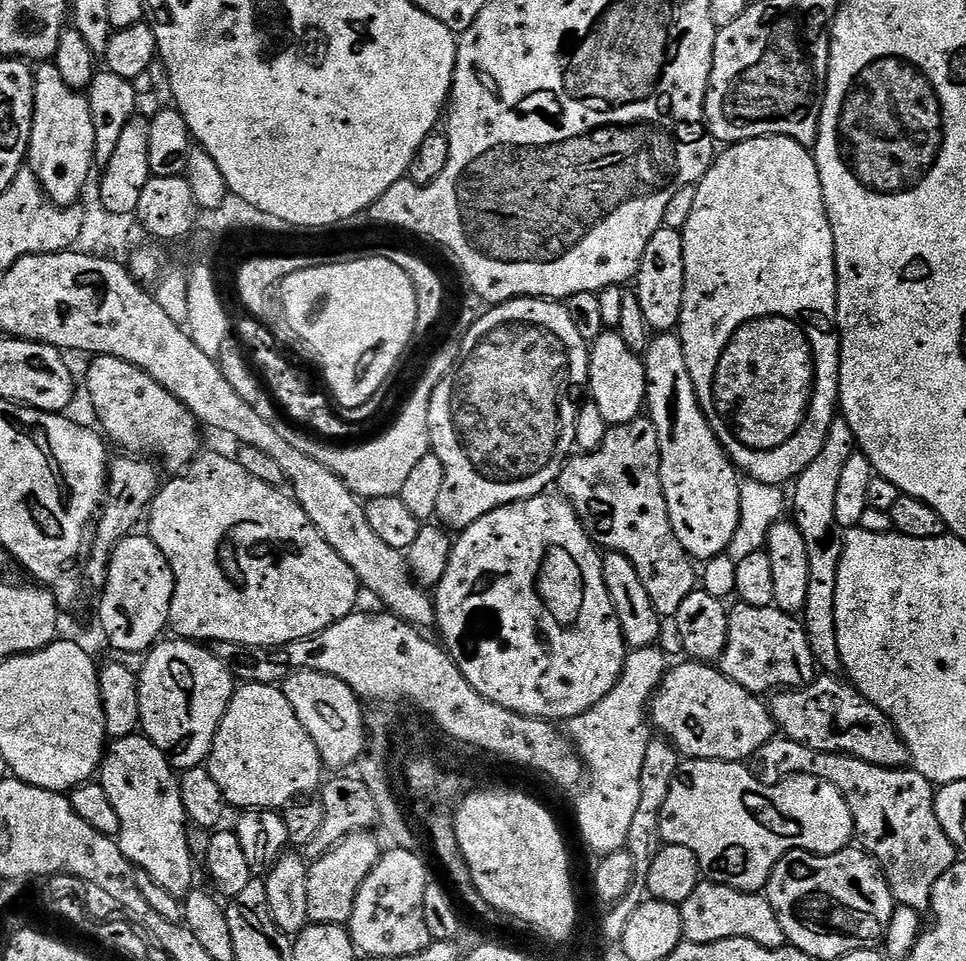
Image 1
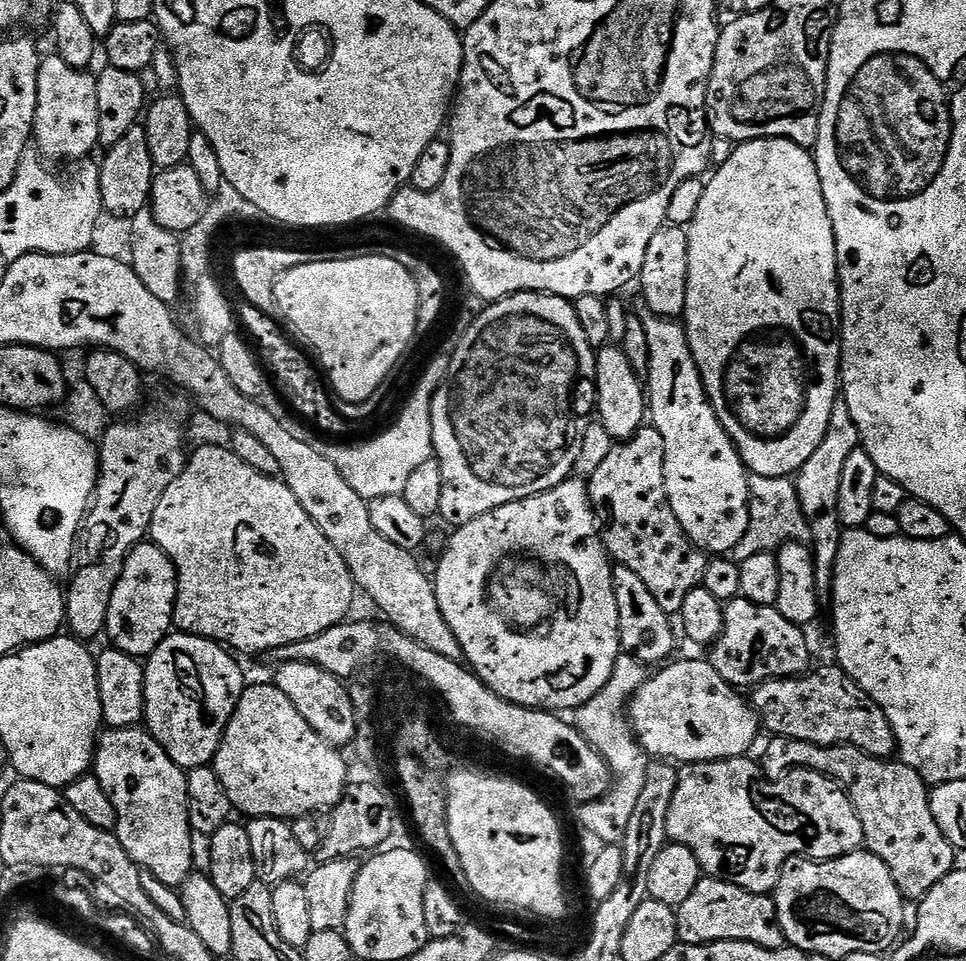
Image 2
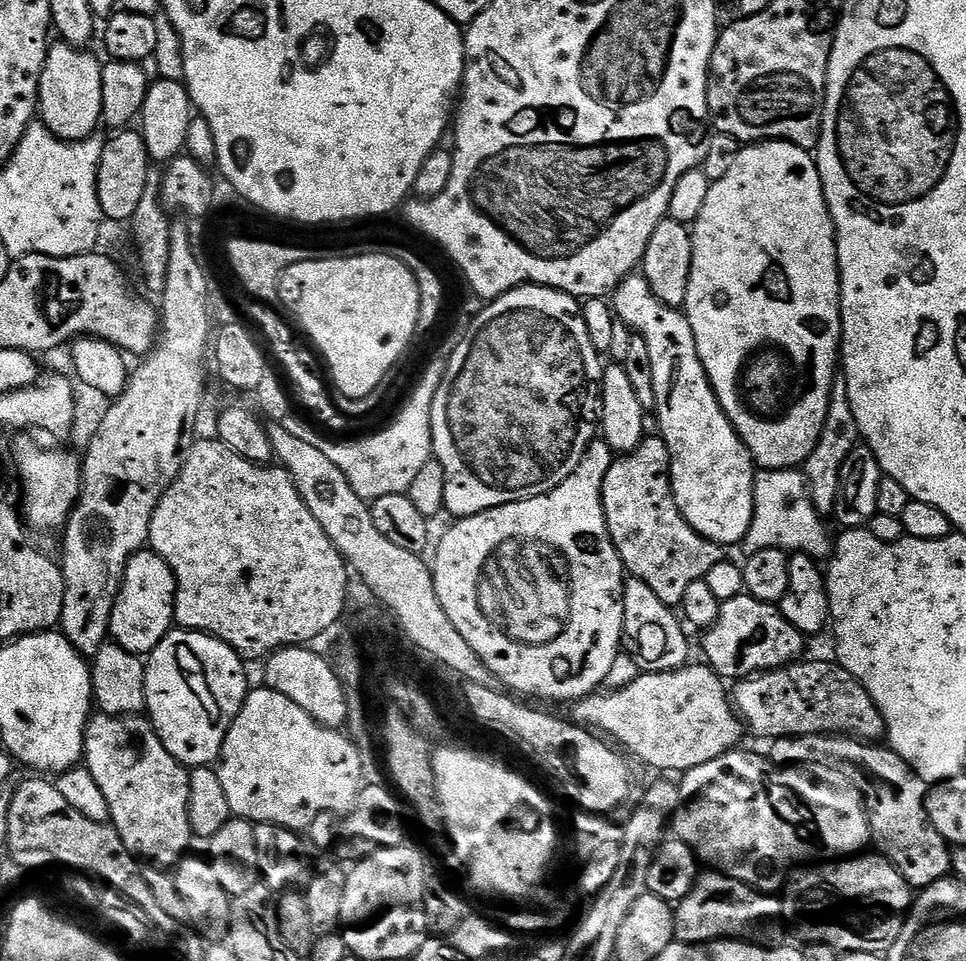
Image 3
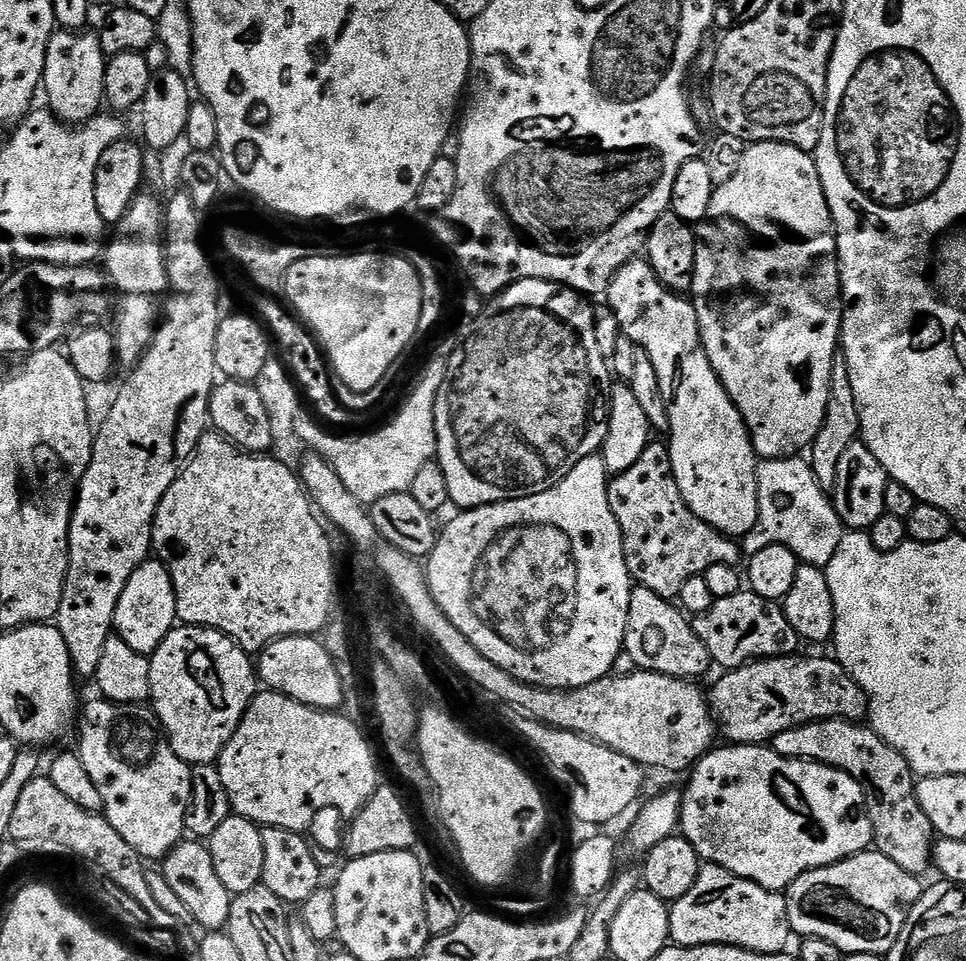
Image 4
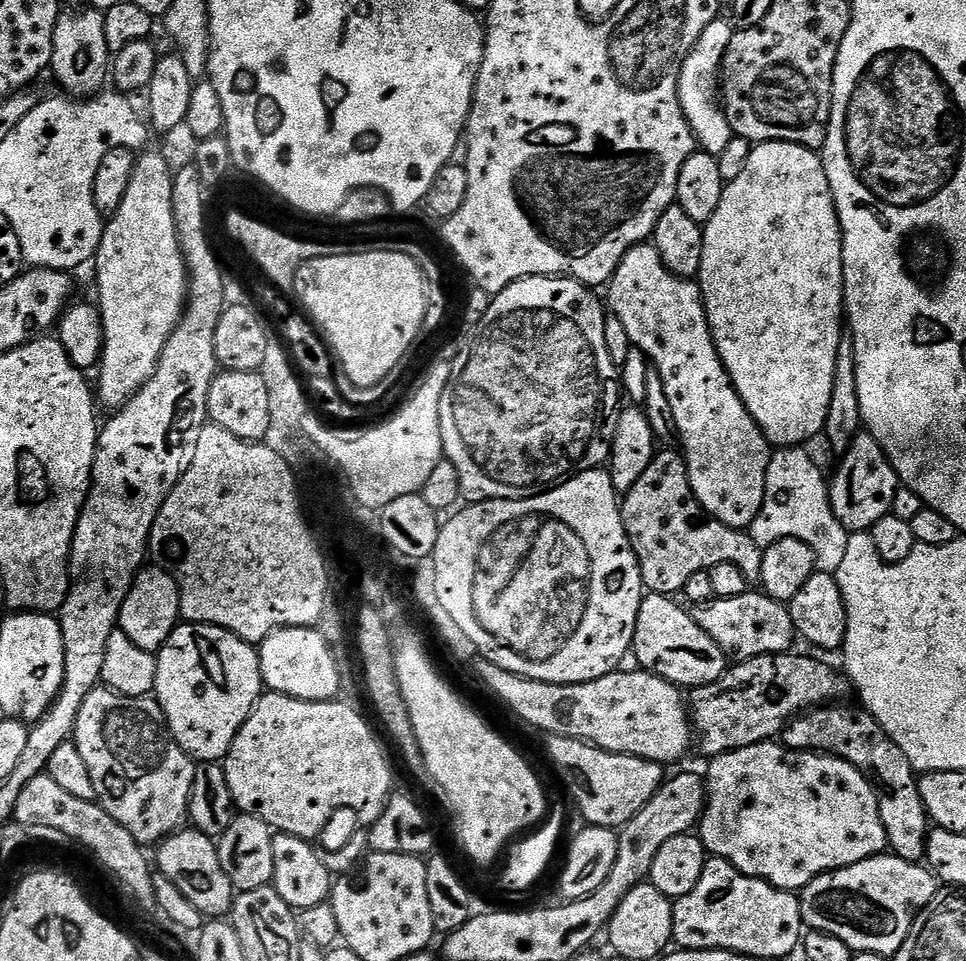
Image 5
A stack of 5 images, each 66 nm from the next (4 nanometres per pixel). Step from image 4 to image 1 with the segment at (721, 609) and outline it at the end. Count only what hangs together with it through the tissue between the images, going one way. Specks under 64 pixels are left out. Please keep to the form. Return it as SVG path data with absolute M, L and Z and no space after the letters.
M733 603L728 613L728 641L718 661L718 667L728 680L738 682L753 694L775 693L777 690L804 688L818 675L816 659L812 657L808 635L795 615L779 608L755 608Z

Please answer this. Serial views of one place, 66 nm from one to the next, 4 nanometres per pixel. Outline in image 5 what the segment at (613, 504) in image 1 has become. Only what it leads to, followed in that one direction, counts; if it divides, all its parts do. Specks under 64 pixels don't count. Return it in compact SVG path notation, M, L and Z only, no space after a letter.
M660 450L652 457L643 474L628 492L623 493L620 514L630 546L637 558L642 574L642 582L649 593L675 597L683 593L686 582L693 574L706 572L719 564L733 564L742 570L749 582L759 581L762 566L762 549L753 542L747 531L731 528L707 515L700 503L692 499L692 488L688 485L687 471L682 467L682 460L672 450Z

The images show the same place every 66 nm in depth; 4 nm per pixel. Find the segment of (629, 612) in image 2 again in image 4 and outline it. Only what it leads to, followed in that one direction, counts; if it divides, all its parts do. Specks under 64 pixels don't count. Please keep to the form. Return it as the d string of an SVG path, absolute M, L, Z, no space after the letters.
M639 586L633 587L630 598L623 651L634 658L637 669L657 672L663 676L676 676L680 680L700 678L696 676L713 667L710 654L692 629L689 617L675 603L663 600L661 596L654 594L654 590Z

